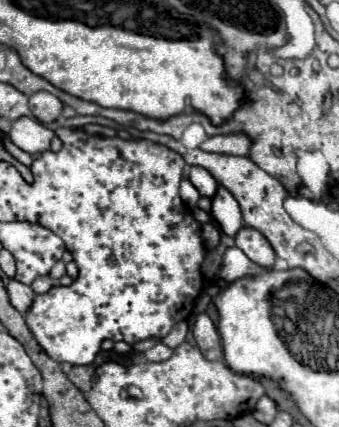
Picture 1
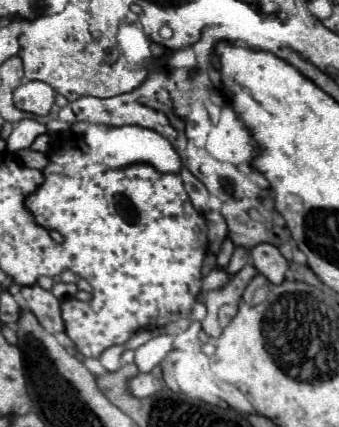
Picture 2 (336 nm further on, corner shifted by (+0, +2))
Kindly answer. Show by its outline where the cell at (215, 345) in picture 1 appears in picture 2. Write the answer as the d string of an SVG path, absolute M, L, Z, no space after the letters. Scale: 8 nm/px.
M244 265L232 279L226 283L222 289L208 291L206 293L206 317L202 319L202 329L206 331L208 337L220 337L224 327L232 321L232 317L238 311L238 301L240 293L244 291L244 285L256 275L256 269L252 265Z

